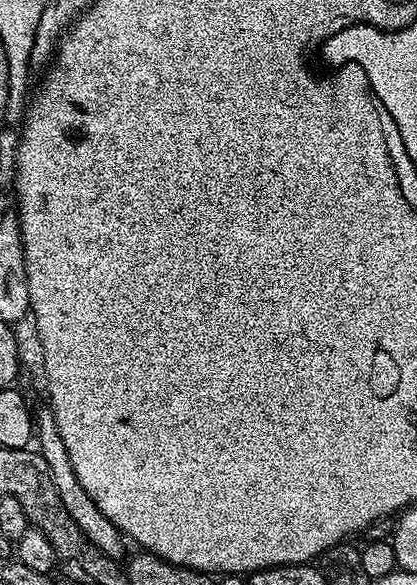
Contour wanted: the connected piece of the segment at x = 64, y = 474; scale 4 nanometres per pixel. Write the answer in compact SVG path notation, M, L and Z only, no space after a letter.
M48 408L36 411L35 446L41 459L45 461L51 484L55 484L55 492L59 492L59 500L63 500L63 508L67 508L71 520L75 520L75 524L79 524L79 532L83 532L83 536L87 536L87 540L91 540L91 544L95 544L95 548L99 548L99 552L103 552L107 557L124 559L126 557L124 544L126 545L126 543L123 541L122 535L115 528L115 524L111 524L111 520L107 520L107 516L103 516L103 512L99 512L95 500L91 500L91 496L87 496L87 492L83 492L83 484L79 484L79 476L75 476L75 468L71 468L71 456L67 456L67 447L63 444L63 436L59 436L59 424L55 424L55 416Z

